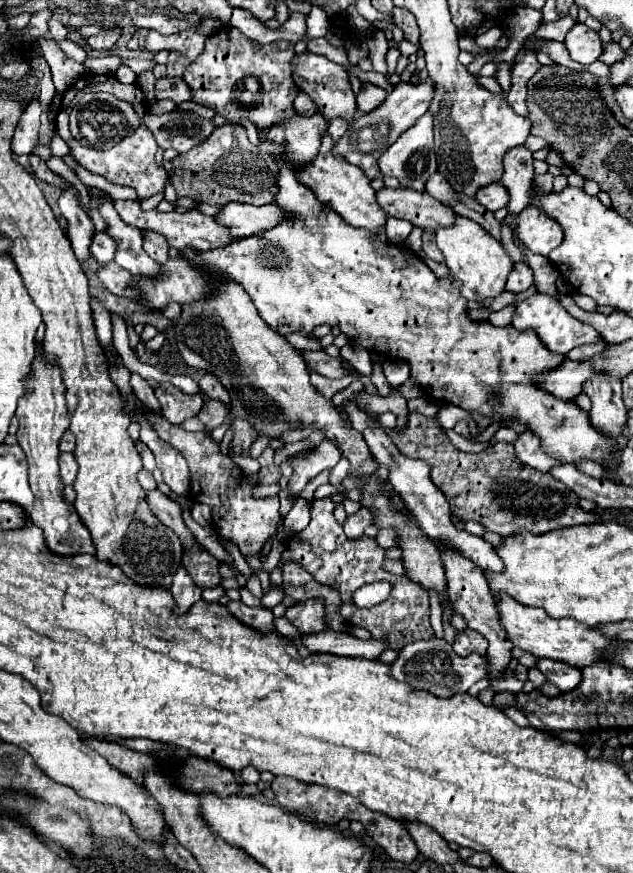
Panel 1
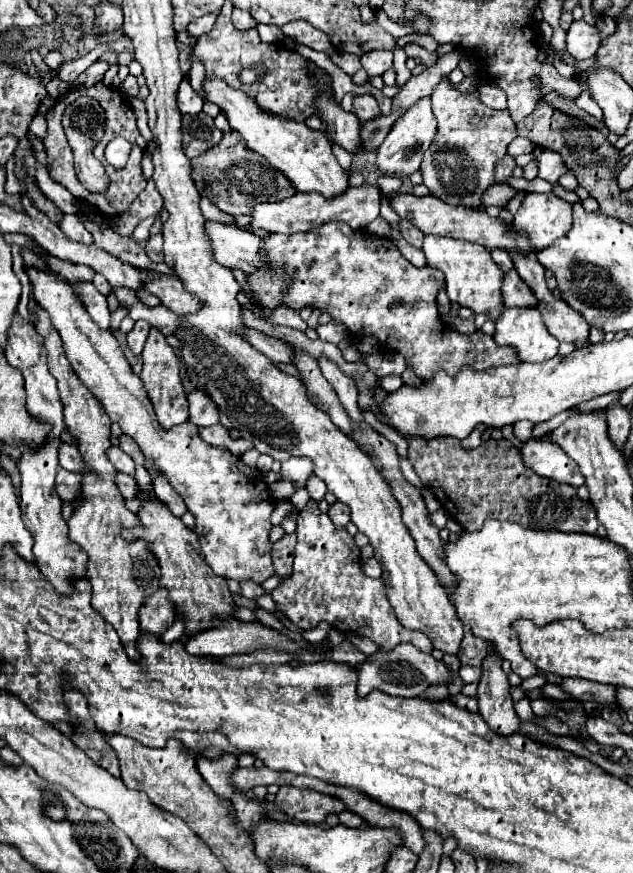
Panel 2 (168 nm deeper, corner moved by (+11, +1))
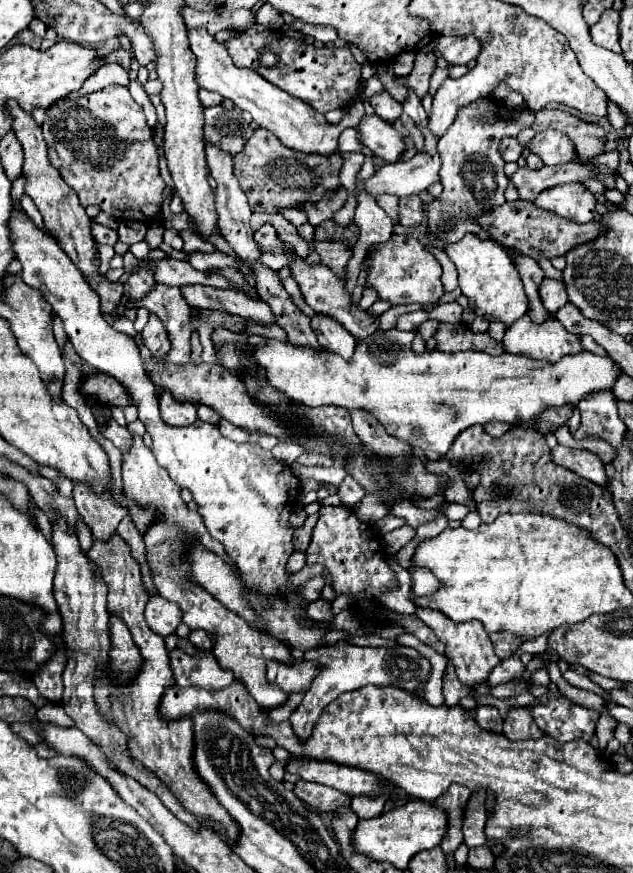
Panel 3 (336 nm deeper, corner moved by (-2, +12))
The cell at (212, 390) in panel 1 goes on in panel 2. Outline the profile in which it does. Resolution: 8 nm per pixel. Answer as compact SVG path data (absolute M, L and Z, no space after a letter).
M194 389L188 393L190 401L190 421L194 425L216 425L220 423L220 413L216 403L206 395L204 389Z

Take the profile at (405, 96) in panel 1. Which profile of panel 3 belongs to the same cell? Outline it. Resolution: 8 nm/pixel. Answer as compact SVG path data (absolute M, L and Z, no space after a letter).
M439 36L435 50L443 54L443 58L451 64L467 64L477 58L483 48L483 42L475 36Z

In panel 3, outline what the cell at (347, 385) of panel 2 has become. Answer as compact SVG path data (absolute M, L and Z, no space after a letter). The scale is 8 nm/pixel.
M315 314L311 318L311 328L317 334L319 344L323 344L323 348L339 354L345 360L349 360L353 356L355 338L337 320L333 320L331 316Z

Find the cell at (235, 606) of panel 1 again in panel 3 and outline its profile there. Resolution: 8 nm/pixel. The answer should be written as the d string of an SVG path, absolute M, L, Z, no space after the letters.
M193 630L189 634L189 642L199 650L211 650L211 636L203 630Z

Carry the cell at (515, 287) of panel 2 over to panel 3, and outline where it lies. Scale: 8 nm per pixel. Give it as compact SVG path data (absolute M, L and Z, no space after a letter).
M545 278L541 288L539 288L543 306L547 308L549 314L555 314L559 308L563 308L563 304L567 304L567 292L563 288L563 282L559 280L549 280Z

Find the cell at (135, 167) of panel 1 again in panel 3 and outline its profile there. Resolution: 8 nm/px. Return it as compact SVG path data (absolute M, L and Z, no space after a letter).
M107 86L99 92L85 94L69 100L61 98L45 110L43 136L49 148L49 160L59 170L61 178L75 190L79 202L87 206L99 206L103 212L117 220L129 222L153 222L161 212L161 200L165 182L157 166L157 150L153 142L153 130L145 122L141 106L131 98L125 86Z

